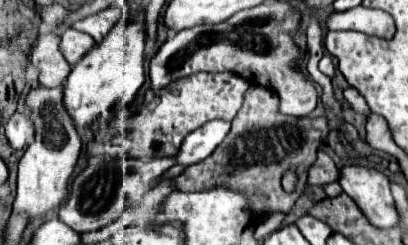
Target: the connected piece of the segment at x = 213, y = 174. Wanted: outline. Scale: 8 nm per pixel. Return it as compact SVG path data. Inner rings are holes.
M250 85L244 97L244 105L232 119L232 129L222 145L218 145L210 157L178 175L176 189L202 191L212 189L214 185L226 185L236 191L250 193L250 199L254 199L254 207L260 213L288 213L306 189L308 169L310 163L316 161L318 143L328 137L328 117L286 117L278 113L278 105L280 101L276 93L260 85ZM286 169L294 169L298 173L298 185L294 193L286 193L280 185L280 177ZM262 195L266 197L266 205L258 201Z

